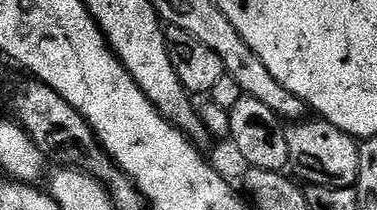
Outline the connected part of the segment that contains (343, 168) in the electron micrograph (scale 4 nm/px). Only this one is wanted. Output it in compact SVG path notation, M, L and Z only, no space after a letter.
M302 120L286 129L287 152L292 173L302 183L323 188L356 187L361 171L361 146L358 139L324 120Z

